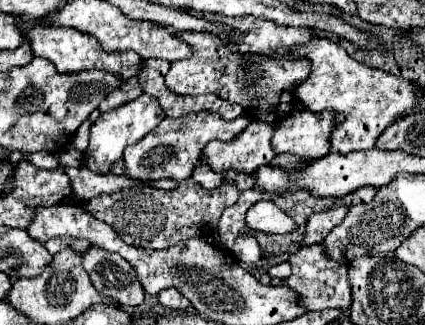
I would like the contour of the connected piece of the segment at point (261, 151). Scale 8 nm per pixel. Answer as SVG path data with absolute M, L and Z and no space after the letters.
M252 119L250 125L232 141L210 141L202 153L212 171L220 173L224 169L240 169L248 173L274 159L276 153L270 145L272 133L274 127Z

